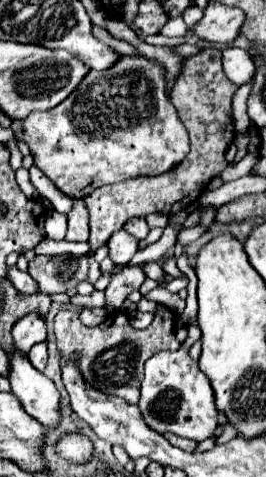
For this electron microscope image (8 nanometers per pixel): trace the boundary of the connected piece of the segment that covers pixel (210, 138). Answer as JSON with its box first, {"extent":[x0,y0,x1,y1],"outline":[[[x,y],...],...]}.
{"extent":[85,49,237,255],"outline":[[[203,49],[199,55],[189,57],[183,65],[183,73],[179,75],[169,99],[177,109],[177,115],[185,129],[189,131],[191,151],[189,155],[173,167],[173,171],[149,179],[129,179],[129,183],[99,187],[91,195],[85,197],[85,207],[89,211],[89,253],[93,255],[109,237],[123,229],[123,225],[133,217],[147,217],[149,213],[175,215],[187,209],[197,197],[207,189],[209,181],[217,177],[229,165],[225,161],[225,151],[235,139],[233,119],[231,119],[231,97],[237,87],[225,77],[221,67],[221,51],[219,49]]]}

